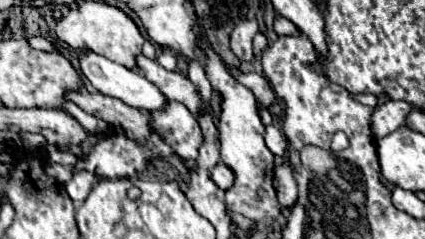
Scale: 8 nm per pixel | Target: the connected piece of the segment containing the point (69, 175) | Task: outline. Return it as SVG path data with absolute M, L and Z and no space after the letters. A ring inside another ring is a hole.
M46 164L45 171L48 175L55 178L59 183L65 183L73 178L74 165L62 166L60 164Z

